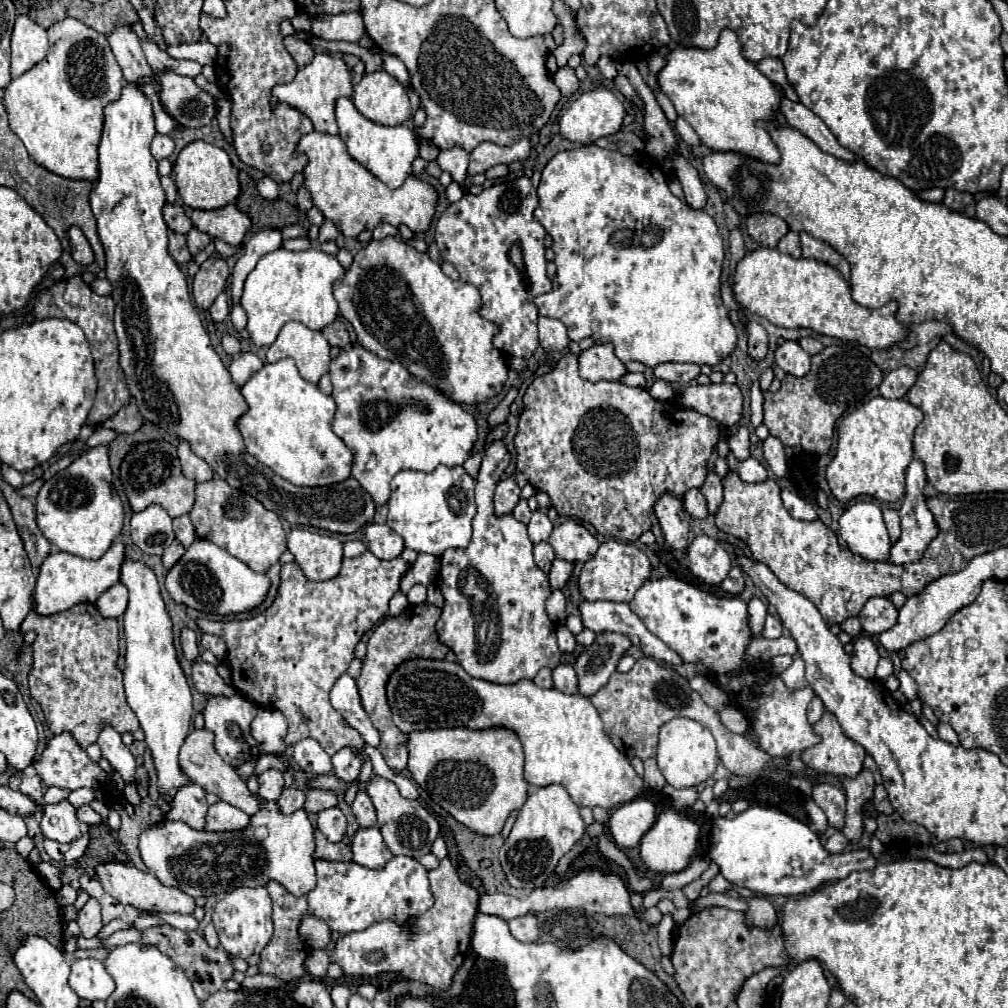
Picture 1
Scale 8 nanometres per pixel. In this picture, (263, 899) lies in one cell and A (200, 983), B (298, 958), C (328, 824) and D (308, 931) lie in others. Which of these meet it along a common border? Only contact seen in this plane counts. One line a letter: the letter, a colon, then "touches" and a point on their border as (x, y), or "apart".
A: touches (225, 950)
B: touches (271, 918)
C: apart
D: apart

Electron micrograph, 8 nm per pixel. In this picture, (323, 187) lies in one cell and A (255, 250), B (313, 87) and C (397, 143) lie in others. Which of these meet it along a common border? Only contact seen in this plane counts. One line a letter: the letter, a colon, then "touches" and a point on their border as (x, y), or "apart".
A: apart
B: touches (325, 133)
C: touches (368, 169)

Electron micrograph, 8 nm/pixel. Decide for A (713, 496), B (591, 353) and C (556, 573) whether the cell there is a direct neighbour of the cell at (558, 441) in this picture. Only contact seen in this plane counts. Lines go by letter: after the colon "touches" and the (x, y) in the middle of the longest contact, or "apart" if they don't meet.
A: touches (704, 479)
B: touches (587, 379)
C: apart

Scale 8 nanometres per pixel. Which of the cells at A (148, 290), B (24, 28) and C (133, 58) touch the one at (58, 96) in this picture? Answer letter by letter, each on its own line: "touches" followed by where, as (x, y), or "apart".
A: touches (101, 130)
B: touches (40, 60)
C: touches (114, 58)

